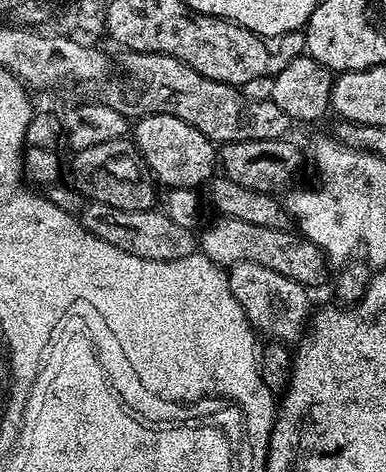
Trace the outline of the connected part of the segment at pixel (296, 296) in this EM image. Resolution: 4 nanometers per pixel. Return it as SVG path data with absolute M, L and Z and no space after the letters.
M241 261L230 267L227 283L234 298L245 311L246 318L251 322L252 329L262 337L264 334L264 339L284 344L295 344L302 339L313 310L310 291L305 286L265 268L264 265L253 264L252 261Z

